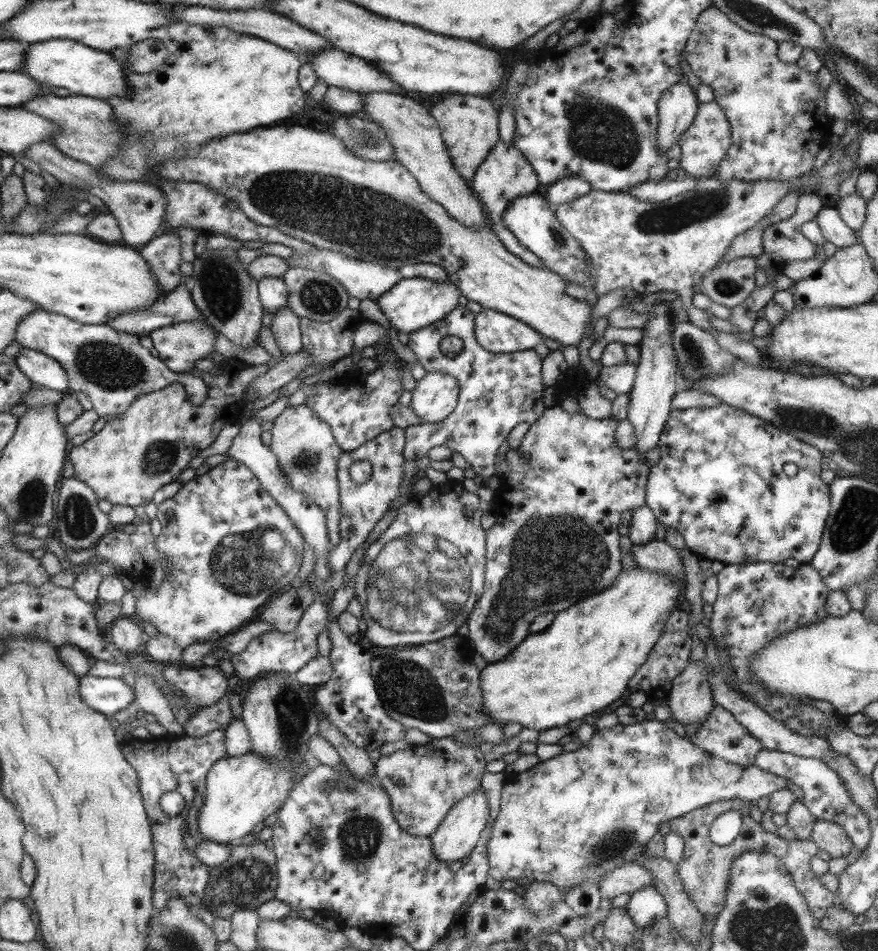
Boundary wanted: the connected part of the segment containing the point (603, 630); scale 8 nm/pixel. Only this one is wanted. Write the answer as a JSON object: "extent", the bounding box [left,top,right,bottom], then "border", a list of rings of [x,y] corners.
{"extent":[479,568,687,732],"border":[[[641,568],[619,570],[615,582],[607,590],[557,612],[543,632],[529,634],[505,660],[487,664],[487,668],[479,674],[485,716],[491,718],[491,724],[505,726],[507,722],[517,722],[523,728],[541,732],[603,712],[605,706],[615,702],[627,690],[627,682],[647,662],[647,656],[663,636],[665,622],[671,618],[673,610],[677,610],[681,598],[685,598],[685,588],[687,582],[681,584],[663,572]]]}

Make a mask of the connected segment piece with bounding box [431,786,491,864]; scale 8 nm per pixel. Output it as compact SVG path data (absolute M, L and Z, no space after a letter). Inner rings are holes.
M481 790L477 792L471 792L469 796L463 796L449 812L447 816L441 820L439 828L431 834L431 846L433 846L433 854L439 858L439 862L445 862L445 864L451 864L451 862L457 862L461 860L463 856L469 856L473 852L473 848L477 846L479 838L481 838L481 832L487 828L487 822L489 822L489 800L487 800L487 794Z

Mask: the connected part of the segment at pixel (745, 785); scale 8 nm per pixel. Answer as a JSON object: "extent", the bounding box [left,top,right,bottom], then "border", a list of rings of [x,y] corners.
{"extent":[485,716,787,890],"border":[[[651,716],[645,718],[643,722],[637,722],[637,724],[617,724],[613,728],[607,728],[607,730],[595,730],[593,738],[589,742],[583,742],[575,752],[563,752],[563,754],[557,754],[545,762],[539,760],[539,764],[535,764],[531,770],[527,772],[521,772],[521,774],[507,774],[507,780],[503,784],[503,790],[501,790],[501,798],[499,798],[499,814],[497,818],[493,820],[491,824],[491,832],[489,832],[489,840],[485,842],[485,848],[487,848],[487,862],[489,862],[489,870],[487,874],[501,882],[503,880],[533,880],[533,882],[547,882],[559,890],[569,890],[573,886],[581,886],[585,882],[591,882],[595,886],[599,886],[599,880],[603,876],[607,876],[611,870],[619,868],[621,864],[625,862],[635,862],[645,844],[649,842],[649,838],[657,832],[659,824],[663,822],[669,822],[669,820],[677,820],[697,808],[703,808],[703,806],[709,806],[713,802],[721,802],[721,800],[743,800],[747,804],[753,804],[757,802],[759,798],[763,796],[771,796],[773,792],[777,790],[783,790],[787,788],[787,778],[783,776],[775,776],[771,772],[765,772],[757,766],[735,766],[731,762],[725,762],[721,758],[713,758],[711,754],[703,752],[699,746],[695,746],[691,740],[687,738],[679,738],[671,728],[665,728],[663,726],[665,722],[659,722],[659,720],[653,720]]]}

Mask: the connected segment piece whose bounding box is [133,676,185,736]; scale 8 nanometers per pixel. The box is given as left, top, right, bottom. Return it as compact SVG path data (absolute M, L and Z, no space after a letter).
M145 676L135 678L133 690L135 690L135 704L139 710L143 710L145 714L153 714L157 718L157 724L163 726L167 730L167 734L185 736L185 730L175 722L175 718L167 706L169 700L157 686L151 684L149 678L145 678Z

